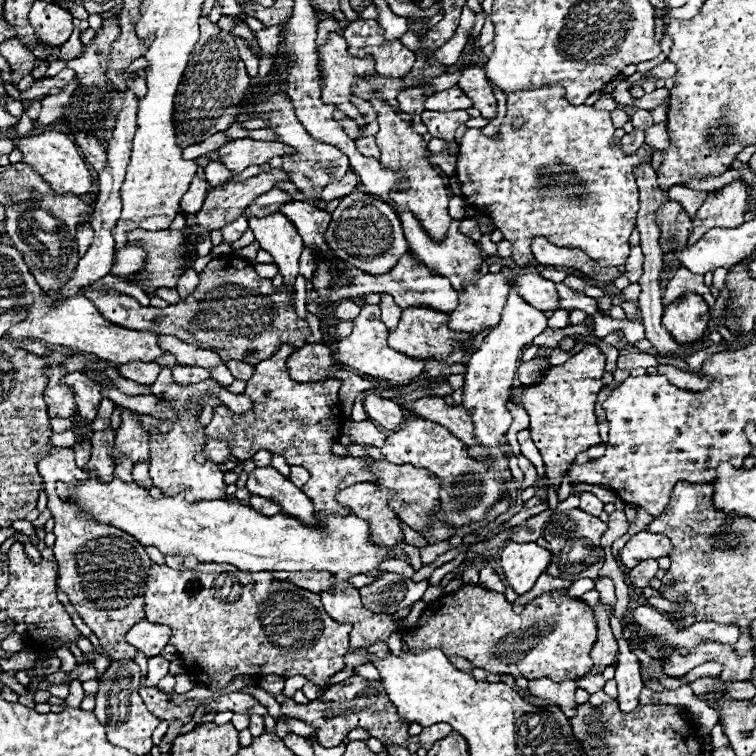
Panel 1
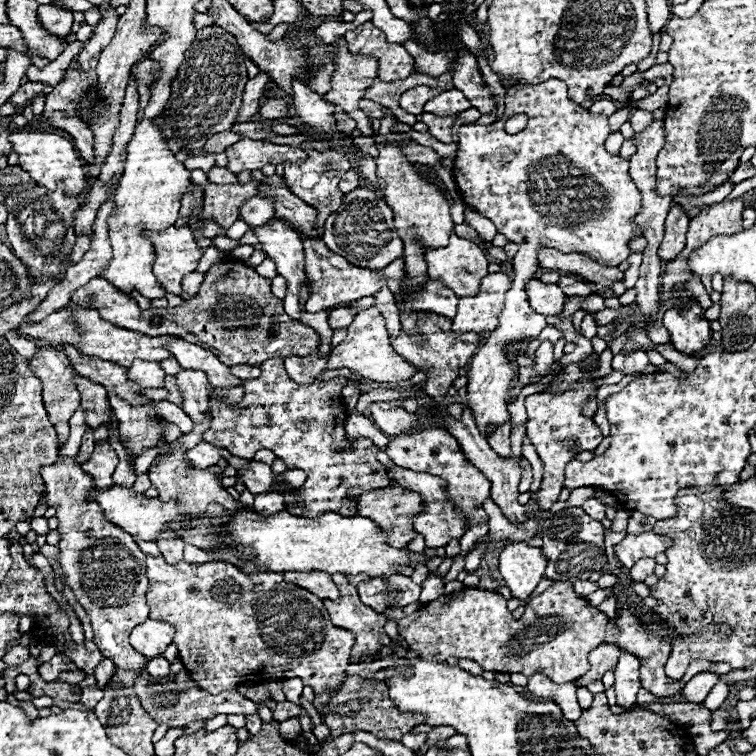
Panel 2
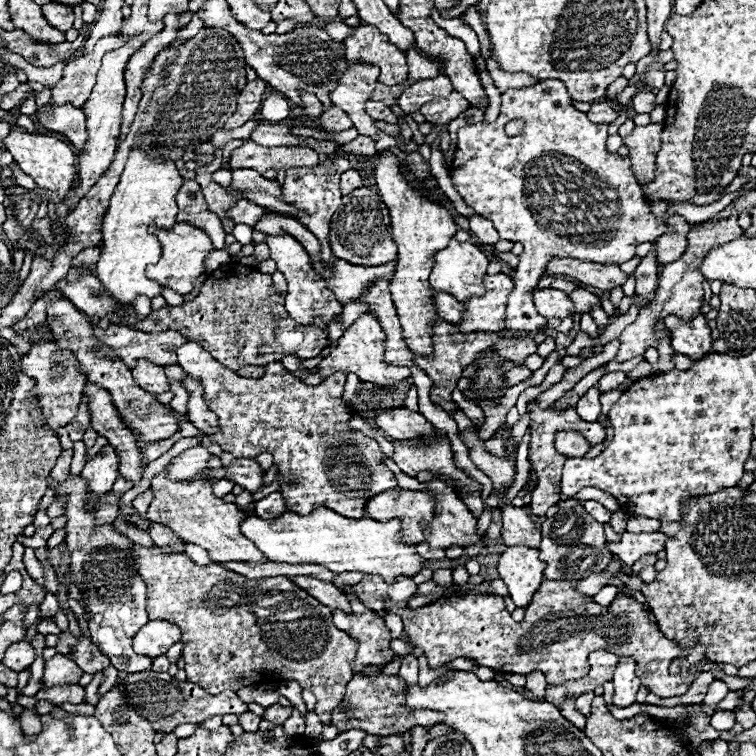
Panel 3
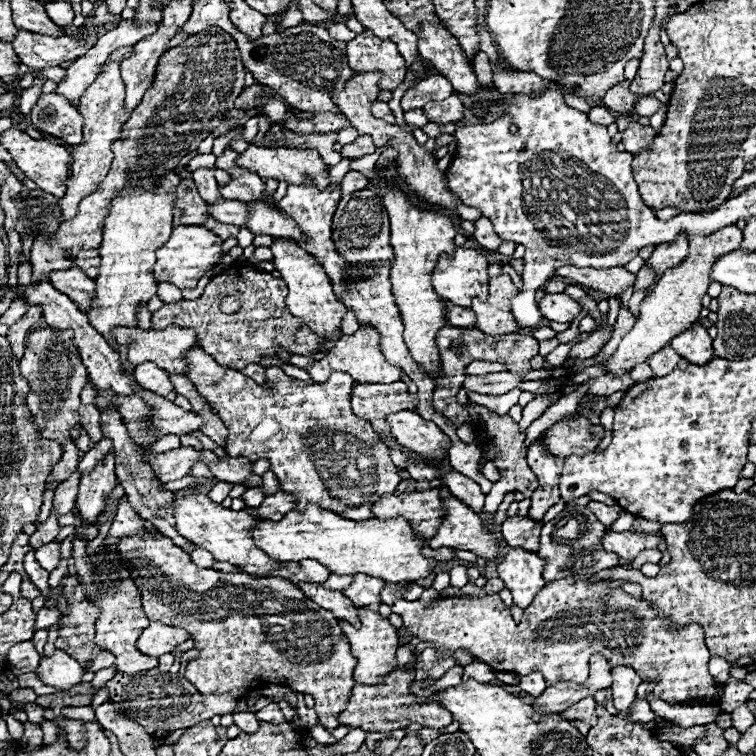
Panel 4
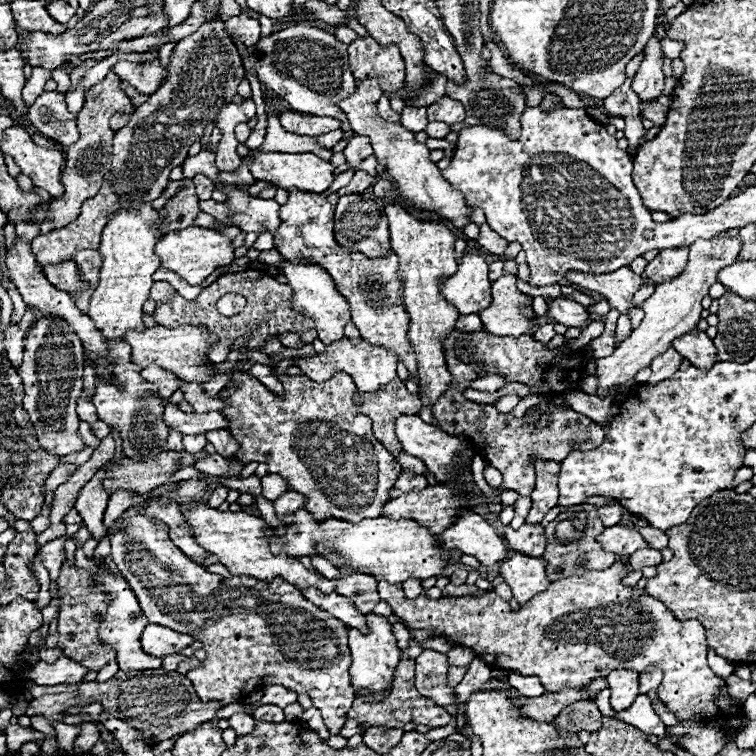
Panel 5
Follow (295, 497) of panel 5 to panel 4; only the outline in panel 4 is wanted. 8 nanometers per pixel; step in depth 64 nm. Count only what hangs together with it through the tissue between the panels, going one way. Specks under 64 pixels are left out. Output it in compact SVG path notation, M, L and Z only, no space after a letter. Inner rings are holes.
M276 492L262 500L262 504L258 506L258 516L278 520L284 518L284 514L288 514L292 508L294 508L294 498L286 492Z

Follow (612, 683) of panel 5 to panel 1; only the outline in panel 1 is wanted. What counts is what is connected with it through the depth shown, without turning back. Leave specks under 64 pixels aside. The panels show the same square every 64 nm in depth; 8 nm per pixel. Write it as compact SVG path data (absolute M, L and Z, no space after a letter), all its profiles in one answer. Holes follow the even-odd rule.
M598 576L595 580L595 589L600 593L602 605L614 609L616 603L615 586L608 577ZM614 612L610 616L611 630L619 647L618 664L616 664L616 682L618 682L618 704L620 710L632 712L638 708L638 694L644 688L642 676L640 676L640 664L638 658L630 652L630 644L622 636L622 624L615 617Z

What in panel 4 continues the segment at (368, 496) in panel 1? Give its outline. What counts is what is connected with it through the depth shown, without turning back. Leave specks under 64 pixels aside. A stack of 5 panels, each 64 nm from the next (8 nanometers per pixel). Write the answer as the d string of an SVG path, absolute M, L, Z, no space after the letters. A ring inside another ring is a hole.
M436 488L424 490L424 492L402 492L402 494L390 494L376 502L372 508L372 514L376 518L406 518L410 522L410 528L418 538L430 540L444 516L442 498Z

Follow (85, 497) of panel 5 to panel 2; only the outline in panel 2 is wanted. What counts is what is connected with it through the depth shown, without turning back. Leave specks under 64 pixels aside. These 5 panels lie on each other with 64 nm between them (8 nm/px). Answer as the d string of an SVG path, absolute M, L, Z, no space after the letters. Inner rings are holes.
M102 440L94 446L94 452L86 464L82 464L82 470L94 478L96 488L112 486L112 474L118 464L118 454L110 446L108 440Z

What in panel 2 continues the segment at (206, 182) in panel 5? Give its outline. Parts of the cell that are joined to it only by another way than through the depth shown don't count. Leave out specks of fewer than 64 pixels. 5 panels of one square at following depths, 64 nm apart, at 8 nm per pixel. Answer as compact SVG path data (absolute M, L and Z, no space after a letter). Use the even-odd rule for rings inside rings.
M246 182L246 184L208 184L204 188L204 206L202 220L212 220L220 228L230 228L236 218L242 202L246 198L254 198L260 192L262 182Z

